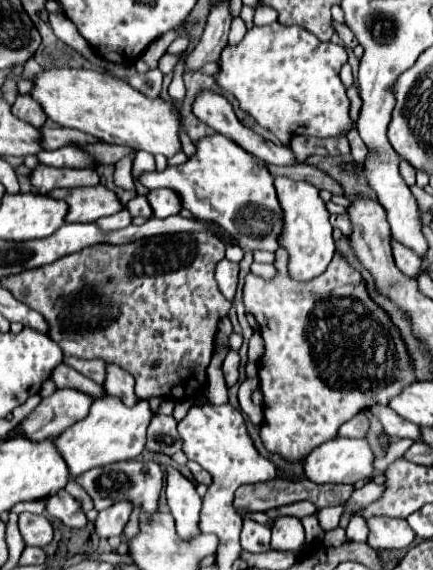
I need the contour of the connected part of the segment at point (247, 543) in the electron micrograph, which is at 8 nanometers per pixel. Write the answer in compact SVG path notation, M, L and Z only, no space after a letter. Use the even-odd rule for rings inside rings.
M250 519L244 521L242 535L240 535L240 545L244 551L264 553L264 551L268 551L268 541L270 541L270 529L268 527L254 523Z

